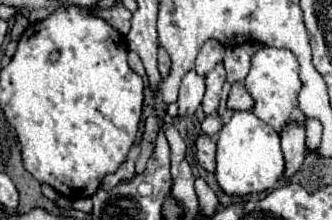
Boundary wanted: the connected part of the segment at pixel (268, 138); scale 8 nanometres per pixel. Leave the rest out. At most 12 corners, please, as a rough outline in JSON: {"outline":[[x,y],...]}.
{"outline":[[234,111],[216,141],[224,193],[272,189],[284,175],[278,133]]}

